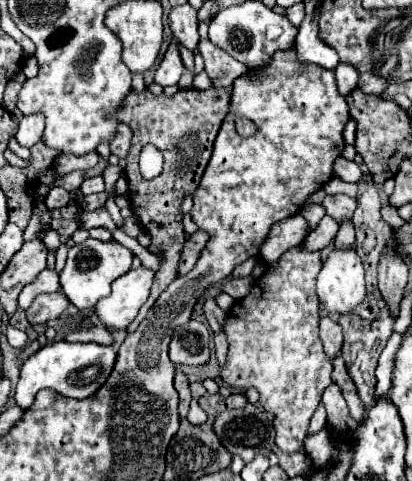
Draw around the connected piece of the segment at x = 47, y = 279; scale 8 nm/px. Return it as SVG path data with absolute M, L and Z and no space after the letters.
M44 269L30 285L26 285L26 289L20 293L18 297L18 305L22 311L26 311L30 307L30 303L34 301L36 295L40 293L54 293L60 289L60 283L58 283L58 273L52 271L52 269Z

